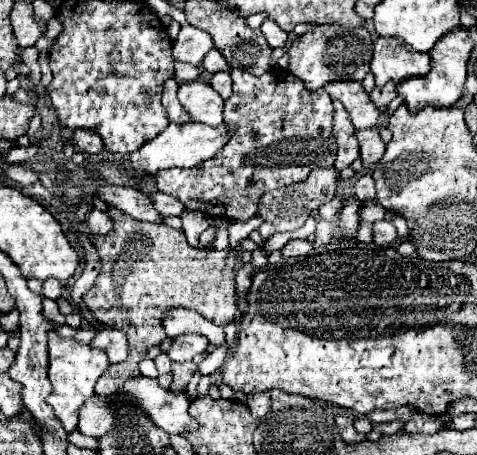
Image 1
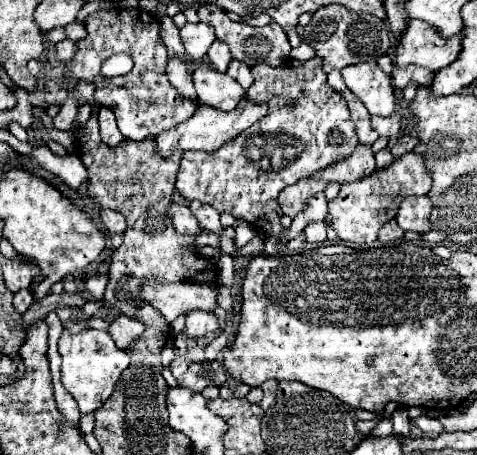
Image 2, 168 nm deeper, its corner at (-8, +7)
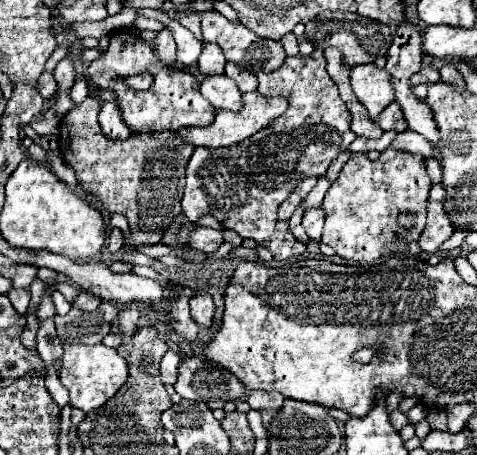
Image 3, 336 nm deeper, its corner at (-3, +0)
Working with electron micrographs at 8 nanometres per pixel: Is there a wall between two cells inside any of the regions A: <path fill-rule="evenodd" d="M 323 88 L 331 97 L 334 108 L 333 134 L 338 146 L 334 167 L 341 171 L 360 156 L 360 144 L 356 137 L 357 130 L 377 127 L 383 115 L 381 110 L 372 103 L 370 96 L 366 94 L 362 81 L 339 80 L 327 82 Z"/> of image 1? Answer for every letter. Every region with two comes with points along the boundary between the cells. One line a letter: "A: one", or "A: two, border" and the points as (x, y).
A: two, border (331, 97), (335, 97), (343, 106), (356, 130)

